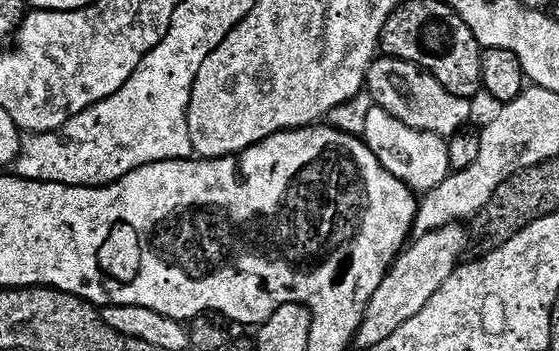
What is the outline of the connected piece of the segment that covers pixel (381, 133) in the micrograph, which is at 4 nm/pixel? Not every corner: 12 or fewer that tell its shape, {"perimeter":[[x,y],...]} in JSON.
{"perimeter":[[374,105],[363,142],[414,193],[451,174],[450,144]]}

